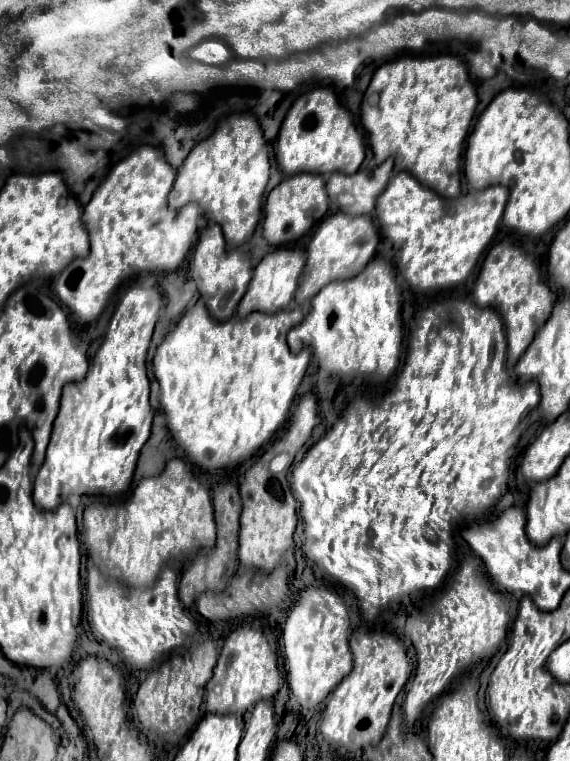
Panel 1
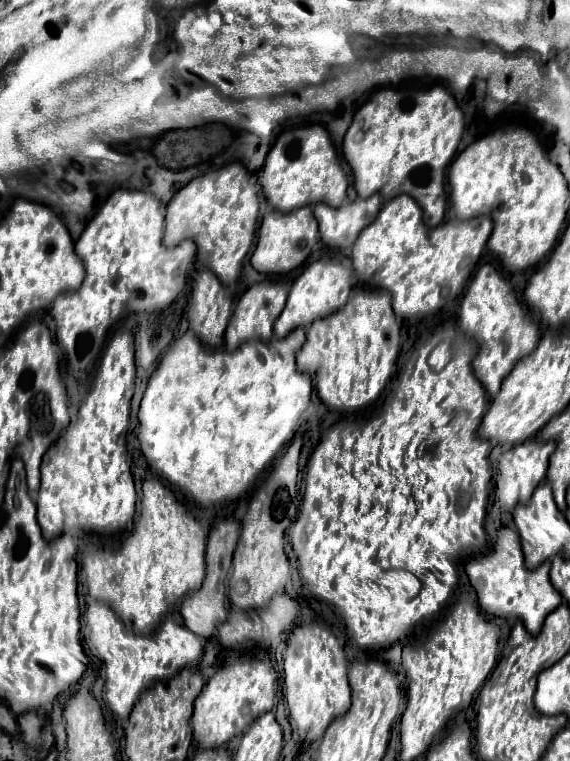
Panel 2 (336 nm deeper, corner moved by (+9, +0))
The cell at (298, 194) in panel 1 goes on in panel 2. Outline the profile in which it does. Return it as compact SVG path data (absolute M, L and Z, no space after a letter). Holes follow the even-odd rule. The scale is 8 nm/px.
M309 206L291 210L291 212L271 210L261 220L259 234L257 234L257 244L255 244L255 250L251 254L251 264L257 272L263 272L263 274L291 272L293 268L301 266L307 260L313 246L317 244L317 234L319 234L317 220L315 220Z

